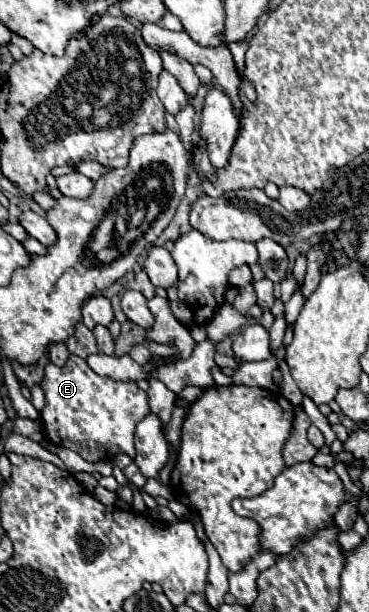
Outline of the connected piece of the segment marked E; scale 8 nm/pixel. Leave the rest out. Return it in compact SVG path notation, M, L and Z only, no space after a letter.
M71 356L63 368L51 362L45 366L43 390L45 408L41 420L51 444L65 446L93 464L111 460L117 454L135 458L135 426L151 412L147 394L135 382L115 384L113 378L107 380L107 376L95 374L83 358Z

